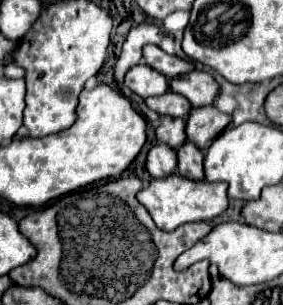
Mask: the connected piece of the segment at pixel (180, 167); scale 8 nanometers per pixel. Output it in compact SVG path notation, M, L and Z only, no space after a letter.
M189 140L177 150L177 172L191 180L203 180L203 152Z

